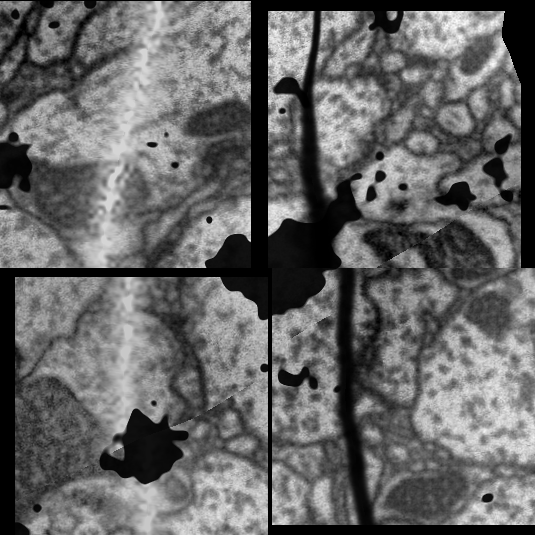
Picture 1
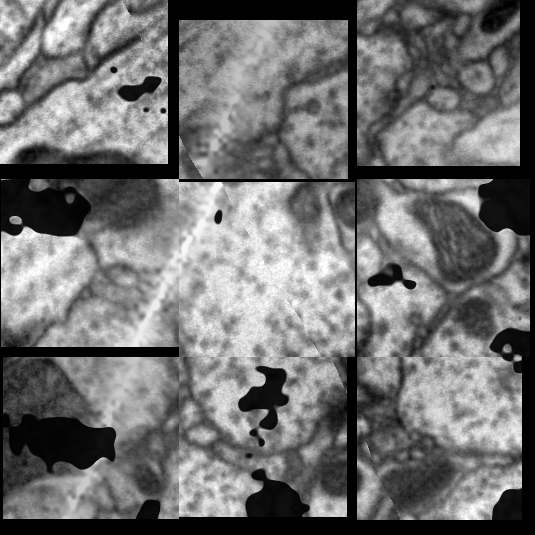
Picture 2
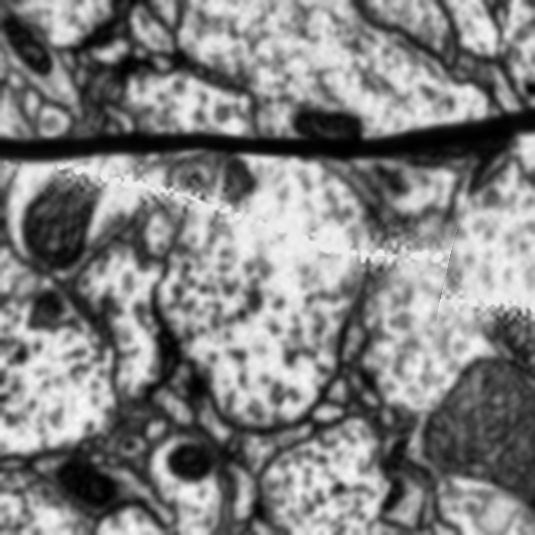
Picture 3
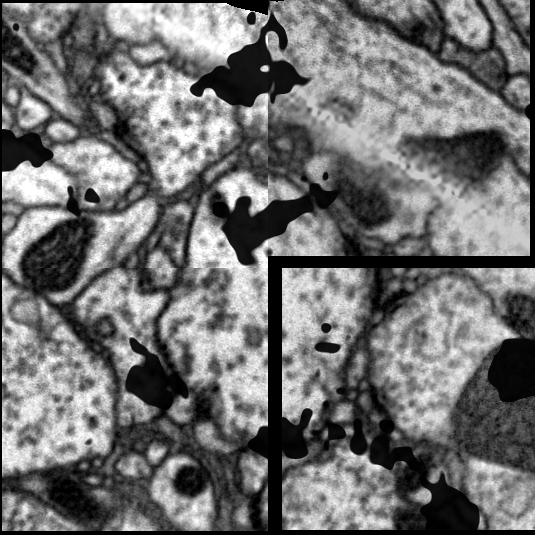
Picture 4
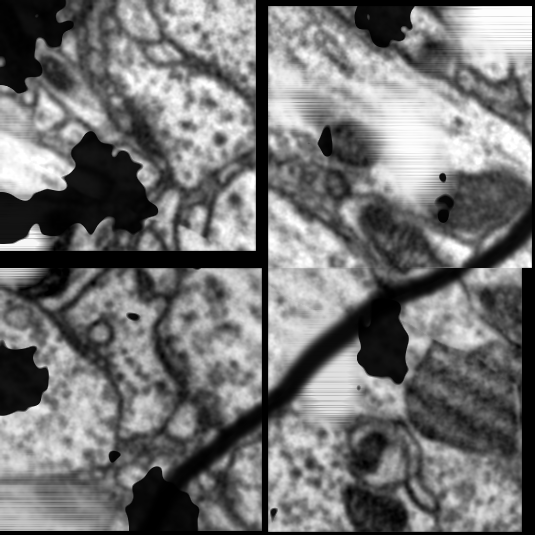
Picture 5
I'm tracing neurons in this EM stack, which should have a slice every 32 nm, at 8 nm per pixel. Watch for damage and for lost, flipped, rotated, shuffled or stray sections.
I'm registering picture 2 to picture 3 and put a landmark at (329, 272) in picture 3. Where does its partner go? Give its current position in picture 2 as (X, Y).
(209, 321)

